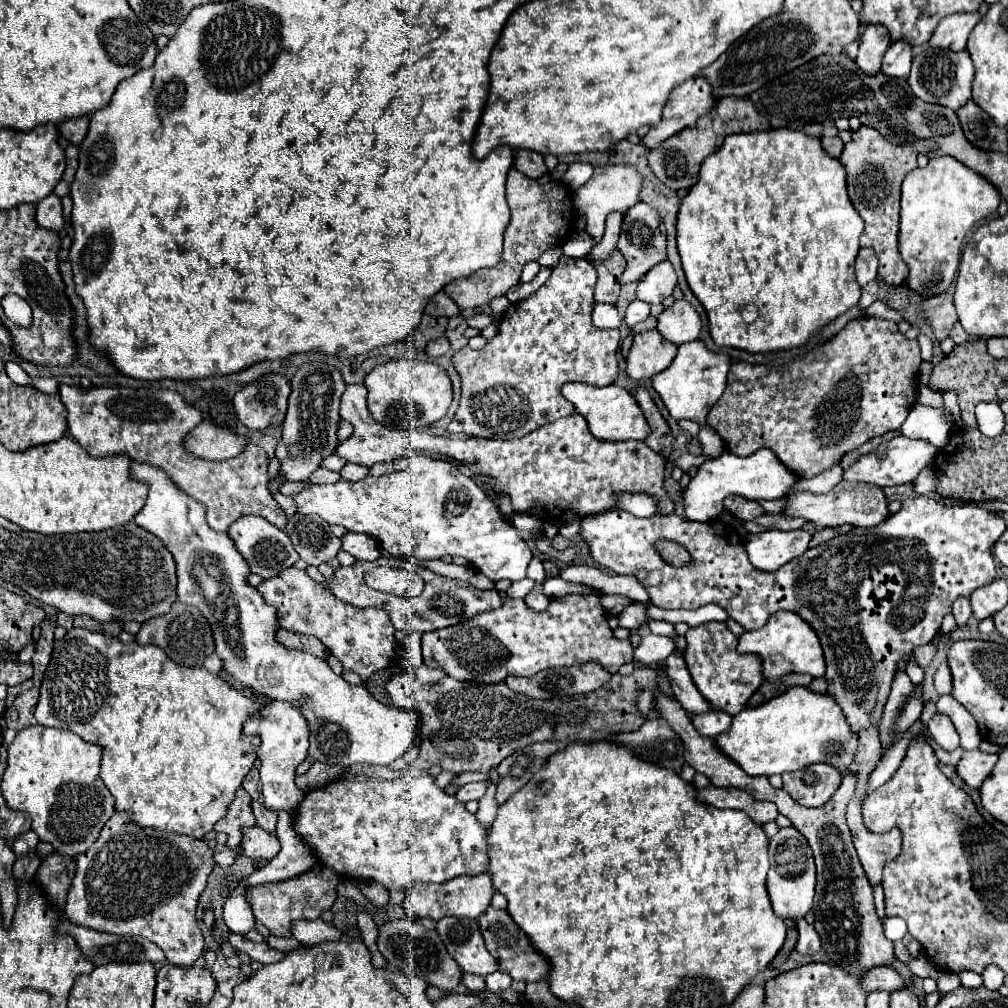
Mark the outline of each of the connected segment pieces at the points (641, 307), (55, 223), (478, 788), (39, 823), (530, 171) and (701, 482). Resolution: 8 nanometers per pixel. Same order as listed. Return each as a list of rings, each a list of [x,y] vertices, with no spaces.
[[[634,299],[634,301],[628,305],[628,309],[626,309],[624,321],[626,321],[630,327],[634,327],[638,321],[644,321],[648,315],[650,315],[650,305]]]
[[[50,193],[46,199],[42,199],[36,205],[36,223],[42,229],[64,229],[64,219],[62,219],[62,205],[60,199]]]
[[[468,783],[468,785],[462,785],[456,793],[456,797],[460,801],[472,801],[472,799],[480,799],[484,793],[486,793],[486,783]]]
[[[34,725],[22,729],[16,739],[8,745],[8,767],[2,775],[2,797],[6,805],[16,811],[24,811],[32,817],[32,831],[40,837],[40,841],[50,843],[54,851],[62,857],[74,859],[84,853],[100,835],[104,823],[114,813],[114,797],[98,779],[100,771],[102,747],[86,743],[76,733],[66,729],[52,729],[44,725]]]
[[[522,149],[516,151],[514,153],[514,167],[532,179],[540,179],[544,173],[548,173],[548,169],[544,165],[544,157],[536,151],[522,151]]]
[[[758,449],[756,455],[748,455],[748,457],[740,457],[740,455],[724,451],[720,457],[706,461],[698,469],[696,477],[690,481],[688,489],[682,493],[686,519],[702,521],[702,523],[716,519],[722,511],[722,501],[726,495],[742,495],[754,501],[780,499],[798,481],[800,479],[790,469],[786,469],[786,465],[770,449]]]

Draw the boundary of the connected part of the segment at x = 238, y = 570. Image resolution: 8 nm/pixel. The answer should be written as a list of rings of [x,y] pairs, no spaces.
[[[132,459],[132,463],[130,463],[130,477],[132,477],[134,481],[142,481],[142,483],[148,485],[148,499],[146,499],[146,505],[144,505],[144,507],[140,509],[140,513],[134,517],[134,523],[140,525],[140,527],[146,529],[146,531],[152,531],[152,535],[156,535],[156,537],[168,547],[168,551],[172,553],[174,563],[176,563],[176,577],[178,577],[178,601],[182,601],[182,603],[186,603],[186,605],[198,607],[198,609],[202,611],[202,615],[208,619],[208,623],[210,623],[210,627],[212,627],[212,633],[214,633],[216,655],[222,659],[222,669],[224,669],[228,675],[232,675],[236,681],[240,681],[246,689],[250,689],[250,695],[252,695],[256,701],[262,701],[262,699],[268,697],[268,699],[278,699],[278,701],[296,703],[296,707],[300,707],[300,711],[302,711],[302,715],[306,717],[308,727],[310,727],[310,757],[312,757],[314,761],[322,761],[322,763],[328,763],[328,765],[348,765],[348,767],[350,767],[350,765],[354,765],[354,763],[390,765],[394,759],[398,759],[398,757],[410,747],[410,743],[412,743],[412,739],[414,739],[414,731],[416,731],[416,725],[418,725],[416,713],[412,713],[412,711],[408,711],[408,709],[398,709],[398,707],[386,707],[386,705],[382,705],[374,695],[370,695],[370,691],[368,691],[366,687],[362,687],[362,685],[354,685],[354,687],[352,687],[350,683],[346,683],[346,681],[342,679],[342,675],[336,675],[336,673],[328,667],[326,659],[320,659],[320,657],[316,657],[316,655],[312,655],[312,653],[308,653],[308,651],[290,649],[290,647],[284,647],[282,643],[278,643],[278,641],[276,641],[276,633],[278,633],[278,615],[276,615],[276,609],[270,607],[270,605],[262,599],[262,593],[256,591],[256,587],[252,587],[252,585],[248,583],[250,567],[248,567],[246,559],[242,559],[240,551],[234,547],[234,541],[230,539],[230,535],[228,535],[228,533],[218,533],[218,531],[210,529],[210,525],[206,523],[206,507],[202,507],[202,503],[198,503],[194,497],[184,495],[182,489],[176,487],[176,483],[172,483],[172,479],[170,479],[166,473],[162,473],[160,467],[154,467],[154,465],[150,465],[150,463],[138,463],[138,461]]]

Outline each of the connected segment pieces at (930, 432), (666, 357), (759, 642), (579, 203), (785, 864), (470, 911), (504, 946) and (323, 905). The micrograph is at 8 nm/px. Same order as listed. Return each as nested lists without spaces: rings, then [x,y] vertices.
[[[916,403],[902,425],[902,435],[944,447],[950,439],[950,425],[944,417],[944,409]]]
[[[656,329],[634,335],[634,343],[626,357],[626,373],[634,381],[650,379],[664,371],[676,357],[678,347],[666,341]]]
[[[778,611],[772,619],[756,629],[746,631],[738,641],[738,653],[754,653],[762,659],[762,675],[768,681],[776,681],[788,673],[808,673],[812,677],[824,677],[824,655],[820,641],[810,625],[796,613]]]
[[[602,165],[594,169],[594,175],[574,191],[574,207],[578,213],[586,215],[588,221],[588,235],[592,237],[594,243],[598,243],[604,235],[604,221],[606,215],[612,211],[626,213],[630,207],[634,207],[640,201],[640,191],[642,191],[642,175],[638,173],[636,167],[630,165]]]
[[[794,827],[780,829],[770,839],[770,871],[766,877],[766,887],[770,895],[770,903],[776,915],[800,919],[804,917],[814,901],[814,885],[816,885],[816,867],[810,845]]]
[[[490,873],[482,875],[462,875],[462,879],[450,879],[446,883],[416,883],[406,891],[404,909],[416,917],[430,917],[434,921],[442,917],[470,917],[476,919],[492,901],[494,887]]]
[[[494,907],[486,909],[478,917],[478,925],[486,941],[486,949],[498,961],[498,969],[502,969],[502,973],[508,973],[512,979],[518,979],[524,983],[532,983],[548,977],[548,971],[550,971],[548,961],[530,945],[526,933],[512,921],[512,917],[504,909],[494,909]]]
[[[322,866],[316,867],[280,881],[280,883],[264,883],[256,887],[246,889],[246,901],[252,907],[254,919],[268,927],[268,931],[276,937],[290,937],[292,935],[292,923],[298,919],[320,919],[322,911],[328,911],[334,901],[336,901],[336,885],[338,885],[338,875],[332,869]]]

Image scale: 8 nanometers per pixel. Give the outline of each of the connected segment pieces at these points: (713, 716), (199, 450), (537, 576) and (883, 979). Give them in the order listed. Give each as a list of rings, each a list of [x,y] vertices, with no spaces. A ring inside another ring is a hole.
[[[712,709],[706,715],[690,715],[690,719],[692,719],[692,725],[696,727],[696,731],[700,735],[712,737],[712,739],[716,735],[720,735],[722,731],[726,731],[730,727],[730,723],[732,723],[732,717],[728,713],[716,711],[716,709]]]
[[[200,423],[190,431],[188,439],[184,439],[184,449],[196,457],[204,457],[210,461],[224,461],[236,457],[246,447],[246,439],[234,435],[228,429],[220,429],[212,423]]]
[[[533,557],[532,561],[530,561],[530,565],[528,565],[528,577],[534,582],[540,583],[544,583],[547,579],[543,562],[539,558]]]
[[[874,967],[874,971],[866,971],[866,975],[862,975],[860,985],[866,991],[882,989],[882,991],[892,993],[896,989],[902,989],[906,983],[892,967]]]

